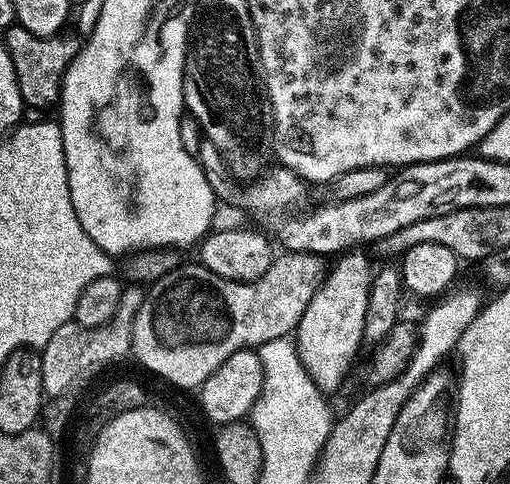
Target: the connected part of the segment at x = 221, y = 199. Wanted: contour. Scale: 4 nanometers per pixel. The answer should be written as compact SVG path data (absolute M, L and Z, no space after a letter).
M201 138L196 156L217 202L223 206L238 208L245 213L250 212L251 219L253 217L257 222L255 224L263 227L267 232L273 233L272 231L280 230L282 224L296 211L303 212L306 209L304 207L308 201L309 186L300 175L295 174L286 166L278 165L276 169L271 168L250 184L235 183L232 176L220 168L222 165L221 155L209 139Z

